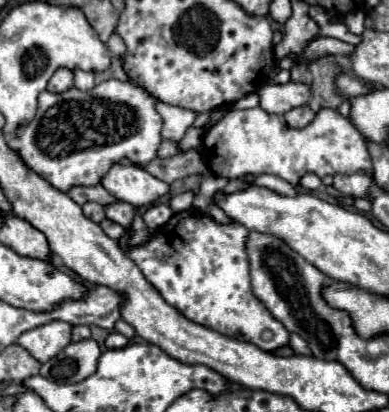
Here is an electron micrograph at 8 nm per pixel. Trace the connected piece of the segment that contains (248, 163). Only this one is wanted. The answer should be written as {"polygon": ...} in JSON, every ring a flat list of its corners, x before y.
{"polygon":[[261,107,247,111,229,111,219,119,201,139,201,155,213,175,225,179,239,179,245,175,269,173,281,177,289,185,297,187,301,177,315,173,325,175,353,175,363,171,373,179,371,155,361,133,333,107,323,107,315,119,303,127,293,129,285,125,277,115,263,111]]}

